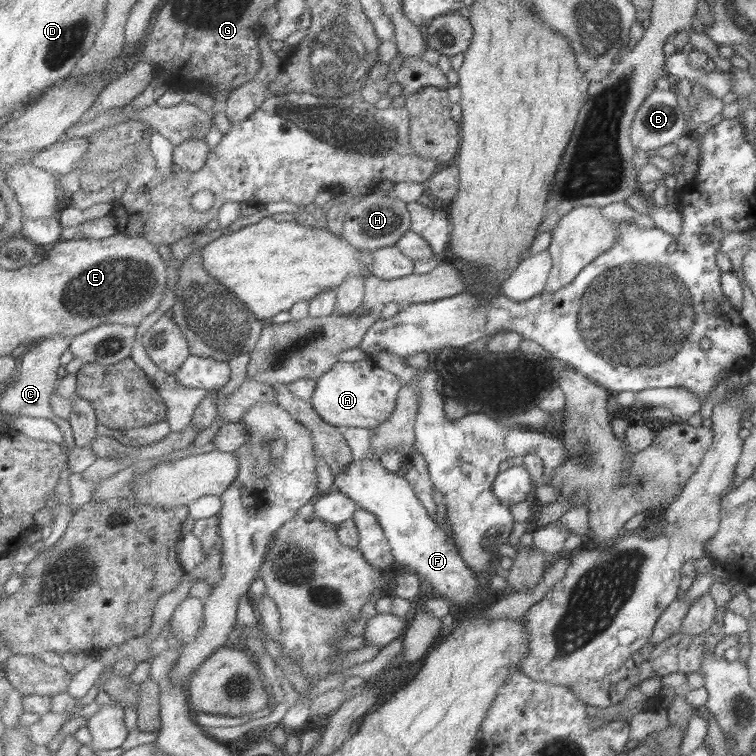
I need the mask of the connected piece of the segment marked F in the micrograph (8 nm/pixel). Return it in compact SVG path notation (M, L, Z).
M372 459L354 460L336 476L335 490L353 498L360 509L377 516L398 565L417 573L434 595L449 600L459 609L466 602L473 604L473 598L481 594L479 574L467 564L446 525L440 526L430 516L402 472L390 472Z

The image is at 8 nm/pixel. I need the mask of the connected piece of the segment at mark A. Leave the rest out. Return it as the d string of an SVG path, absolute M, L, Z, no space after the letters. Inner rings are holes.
M371 356L354 362L340 360L317 380L317 390L311 402L323 420L333 426L373 430L387 423L394 414L403 386L402 380L393 371L375 364Z

